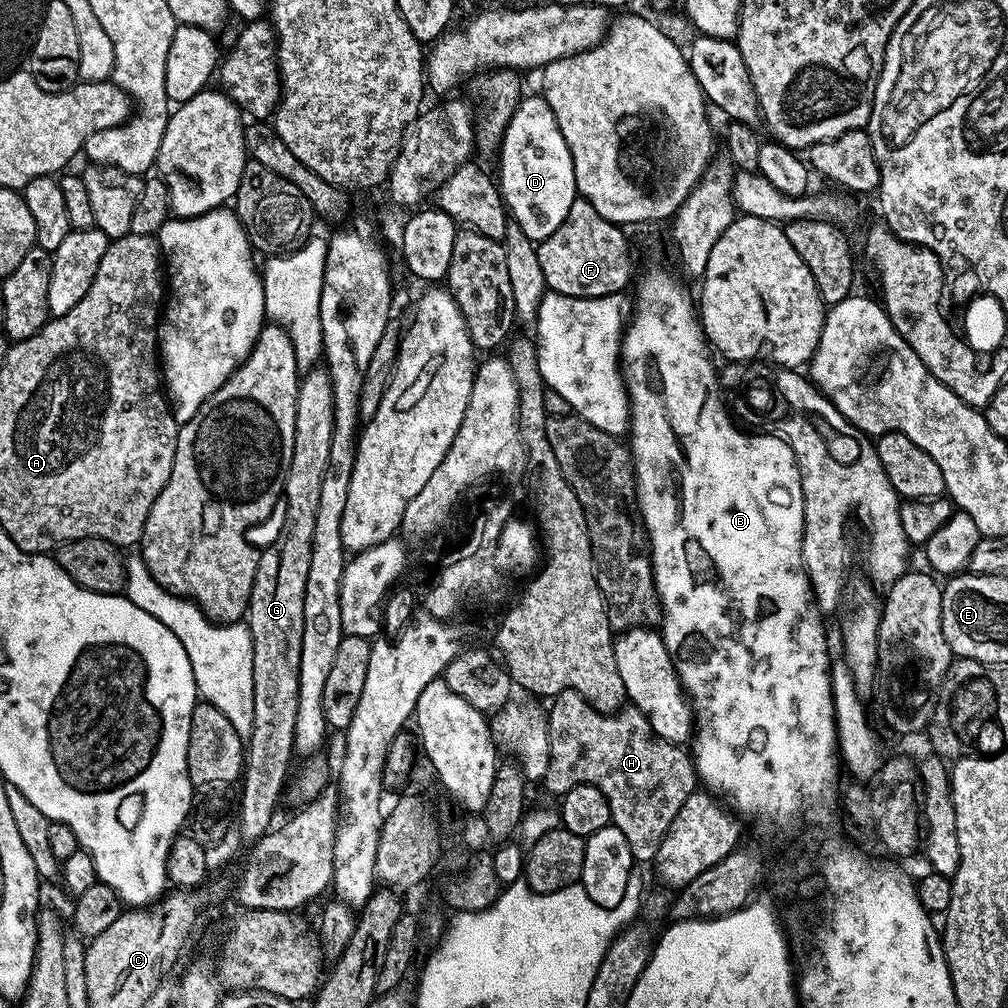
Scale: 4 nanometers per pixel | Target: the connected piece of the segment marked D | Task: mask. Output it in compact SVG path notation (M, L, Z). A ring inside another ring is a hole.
M543 95L527 96L517 103L498 149L498 189L507 215L522 228L526 238L539 242L562 226L578 193L570 150L566 138L562 138L562 130L558 130L554 110Z

